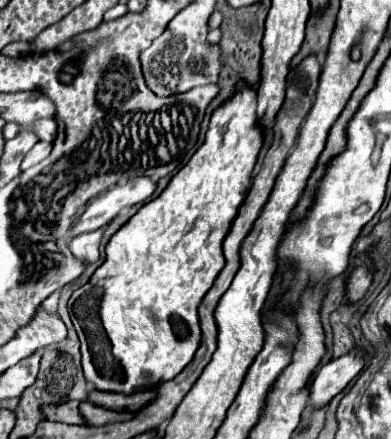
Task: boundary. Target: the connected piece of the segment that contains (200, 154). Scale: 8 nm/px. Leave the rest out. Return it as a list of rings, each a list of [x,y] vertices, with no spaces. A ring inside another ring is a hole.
[[[245,81],[237,83],[235,95],[213,111],[205,141],[193,153],[189,163],[179,169],[177,175],[173,175],[157,199],[145,203],[109,239],[105,247],[105,263],[83,287],[73,291],[69,299],[69,311],[81,341],[81,365],[85,379],[91,381],[95,389],[127,395],[143,389],[155,389],[163,381],[179,375],[193,359],[201,341],[197,309],[223,269],[223,239],[227,237],[233,219],[237,217],[237,211],[249,191],[251,171],[255,169],[259,151],[263,147],[257,89],[259,85]]]

